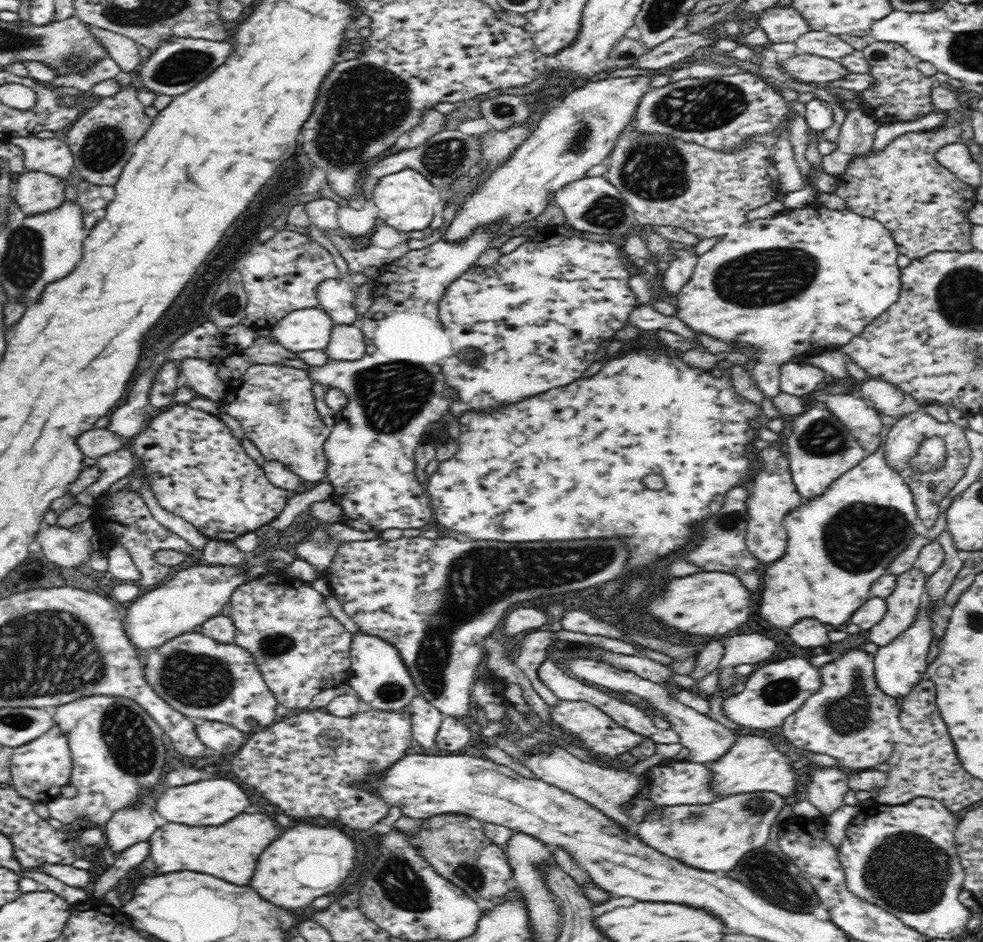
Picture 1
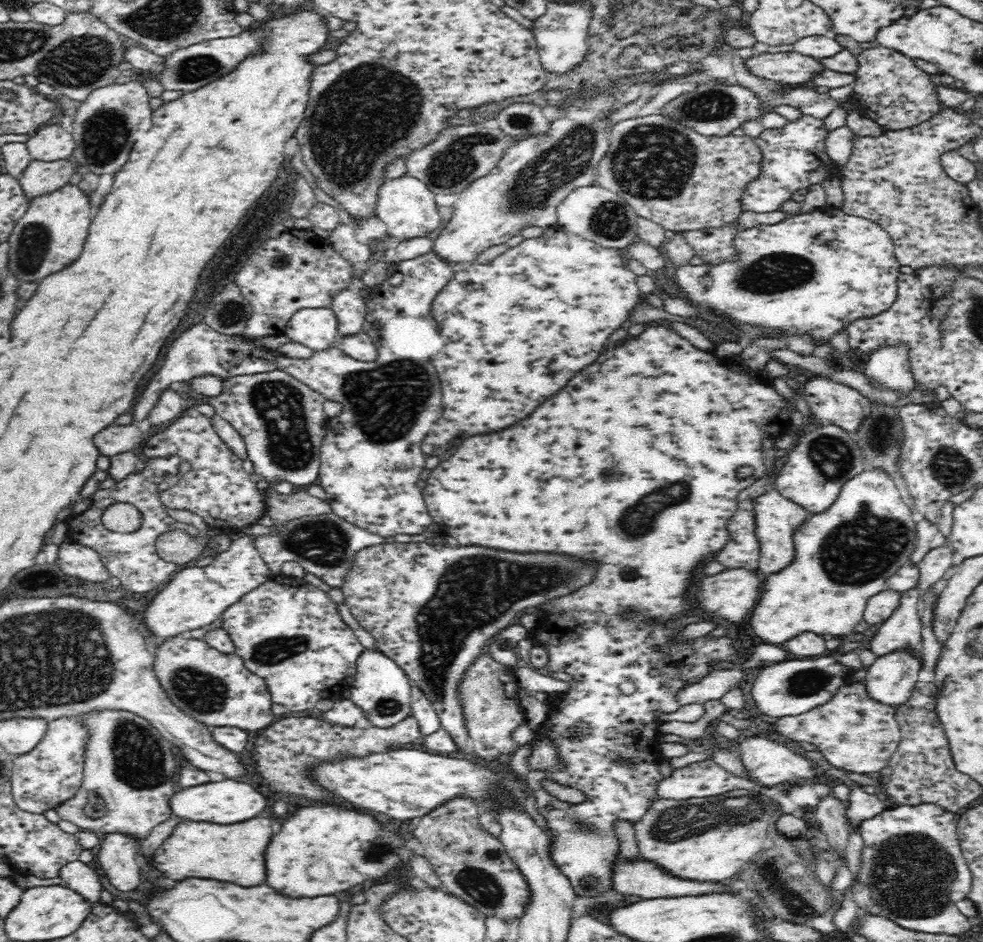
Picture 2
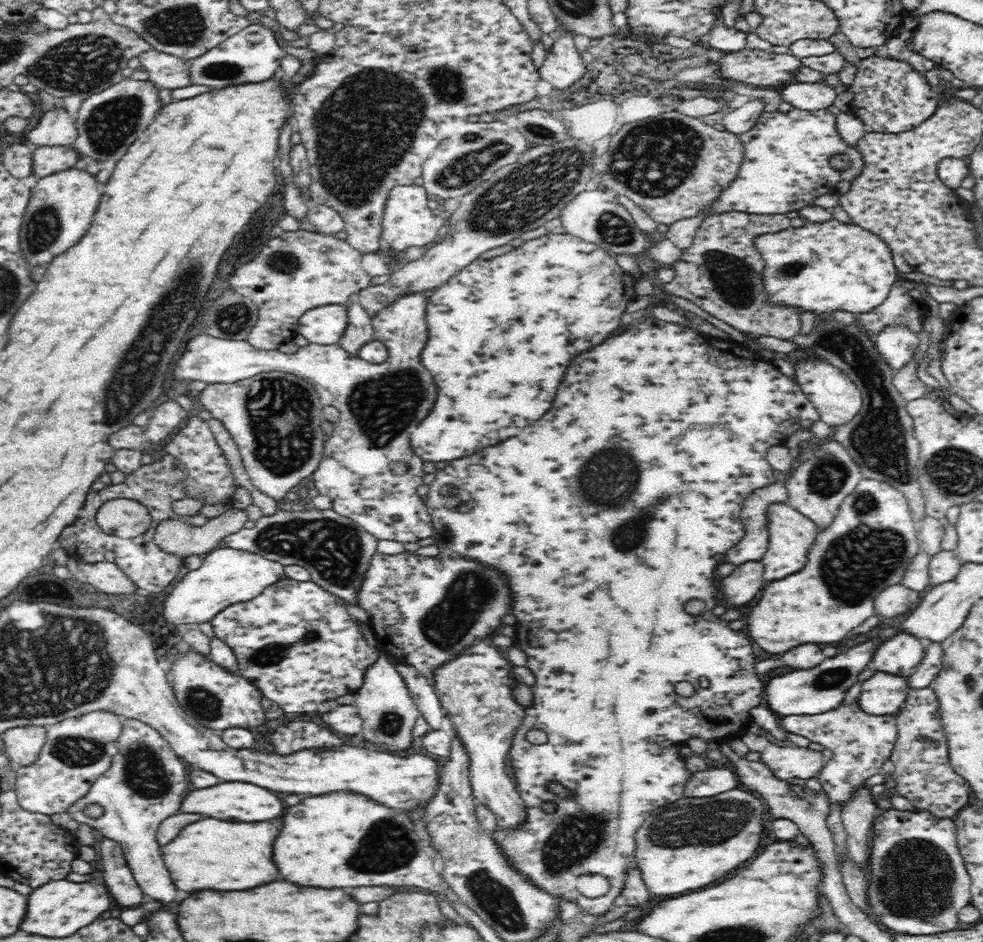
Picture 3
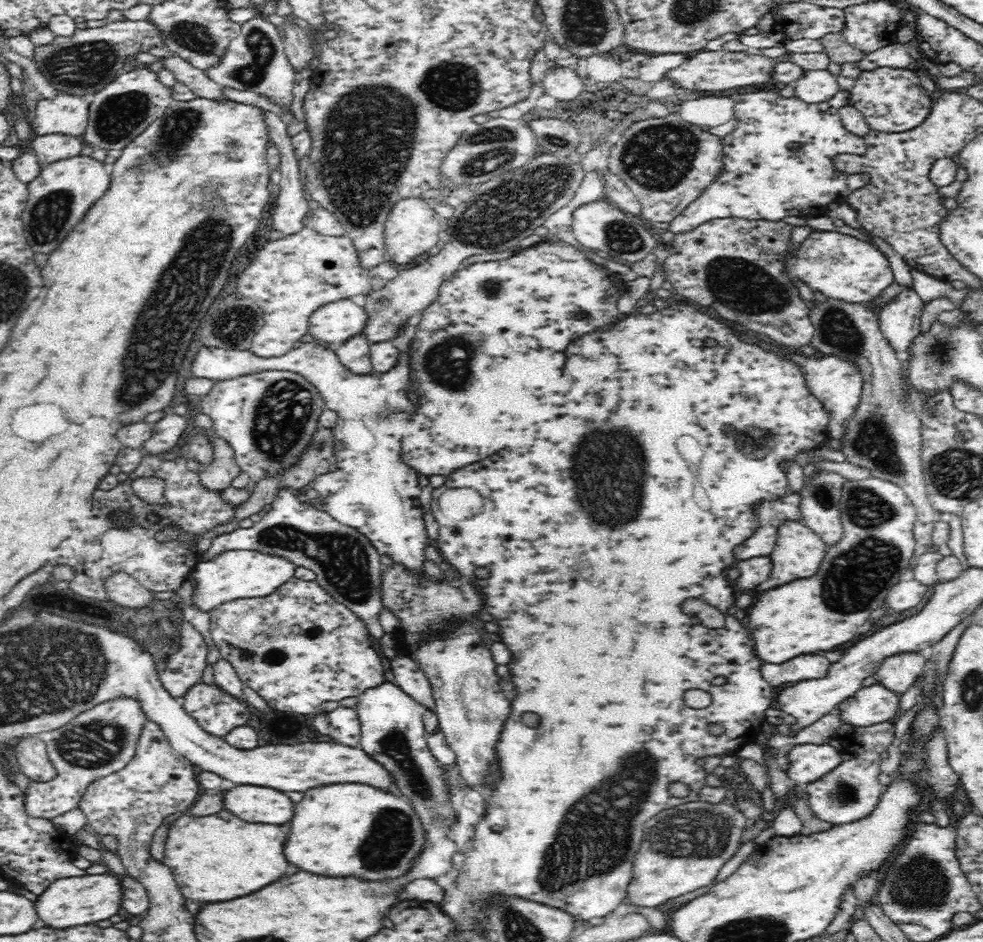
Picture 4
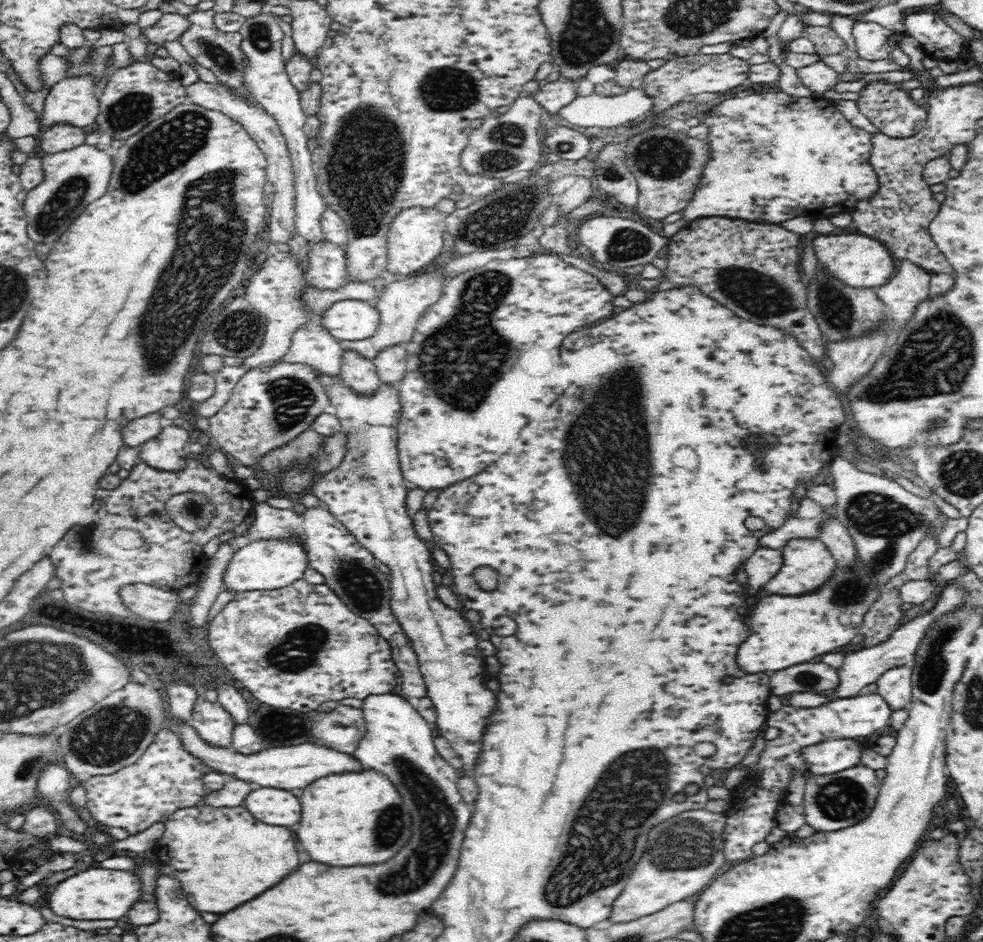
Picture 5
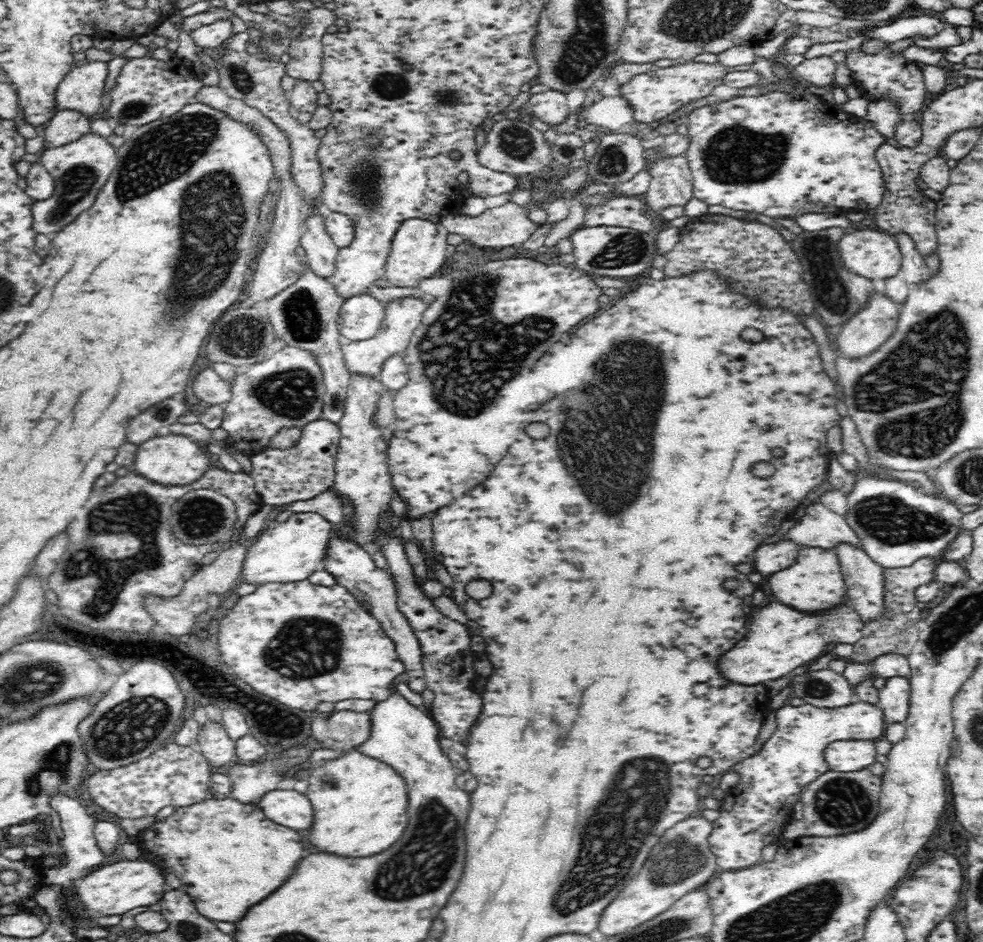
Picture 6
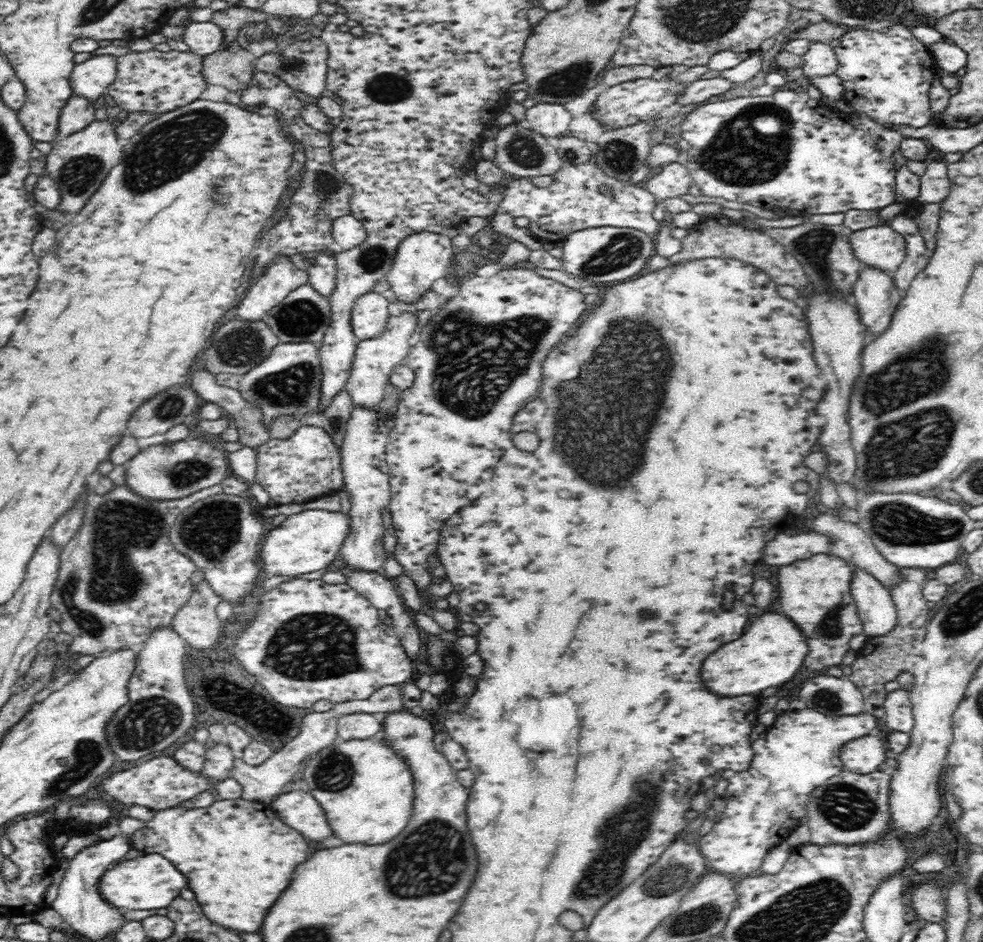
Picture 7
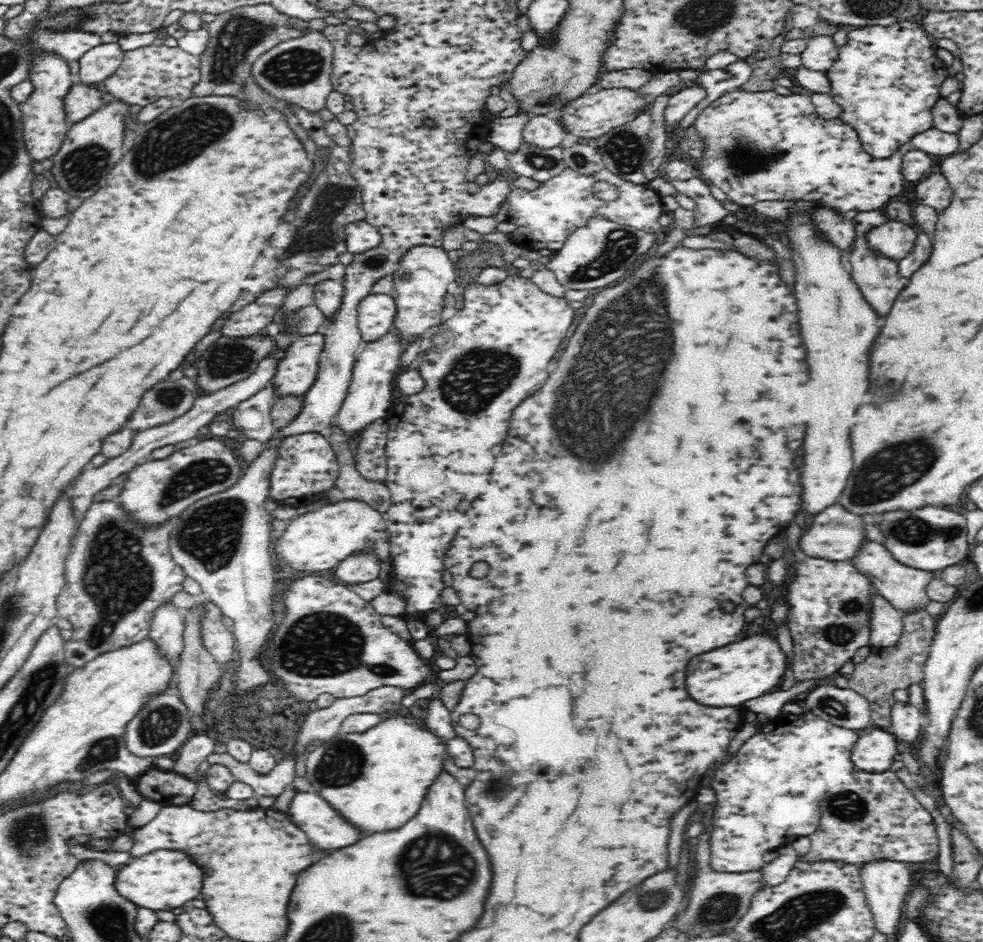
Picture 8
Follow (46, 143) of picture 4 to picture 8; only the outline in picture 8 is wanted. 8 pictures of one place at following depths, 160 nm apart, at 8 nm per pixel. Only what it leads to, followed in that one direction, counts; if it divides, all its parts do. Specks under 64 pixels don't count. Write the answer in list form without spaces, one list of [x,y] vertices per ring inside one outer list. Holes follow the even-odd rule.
[[[78,81],[70,87],[64,99],[64,112],[68,125],[80,122],[102,106],[102,94],[90,85]]]

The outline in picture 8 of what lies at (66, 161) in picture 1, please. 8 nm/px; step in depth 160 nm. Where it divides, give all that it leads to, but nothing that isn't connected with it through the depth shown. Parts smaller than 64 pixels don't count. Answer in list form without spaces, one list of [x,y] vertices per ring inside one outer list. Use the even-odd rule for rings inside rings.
[[[100,44],[91,48],[80,58],[80,70],[76,75],[78,82],[93,86],[108,80],[116,74],[126,52],[118,44]]]

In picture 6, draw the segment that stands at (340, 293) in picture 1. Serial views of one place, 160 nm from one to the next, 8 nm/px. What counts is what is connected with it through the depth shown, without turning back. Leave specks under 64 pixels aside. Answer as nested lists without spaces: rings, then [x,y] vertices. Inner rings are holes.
[[[350,372],[344,416],[338,424],[341,437],[335,462],[335,480],[331,489],[354,504],[355,542],[371,551],[372,538],[374,532],[378,531],[380,516],[389,508],[392,493],[395,491],[386,465],[386,444],[380,429],[372,423],[372,416],[377,411],[376,404],[383,390],[384,386],[378,378],[362,375],[360,372]]]

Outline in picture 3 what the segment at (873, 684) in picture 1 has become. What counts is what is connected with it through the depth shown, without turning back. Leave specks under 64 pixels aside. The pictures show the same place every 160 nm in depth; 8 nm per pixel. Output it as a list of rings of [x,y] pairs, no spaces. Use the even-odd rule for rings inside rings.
[[[855,700],[851,703],[842,702],[836,706],[836,708],[832,708],[832,710],[820,714],[780,717],[778,724],[783,727],[783,730],[786,730],[786,733],[804,736],[804,738],[808,738],[810,742],[816,742],[816,744],[821,744],[824,748],[830,750],[832,758],[825,762],[817,774],[817,777],[819,778],[821,787],[826,791],[828,798],[834,804],[837,802],[837,804],[845,805],[852,790],[854,790],[856,786],[864,784],[866,778],[870,778],[870,776],[874,776],[874,774],[880,774],[882,764],[891,757],[892,749],[897,739],[895,715],[896,714],[882,714],[882,716],[878,716],[868,714],[864,712],[863,708],[860,708],[860,703]]]

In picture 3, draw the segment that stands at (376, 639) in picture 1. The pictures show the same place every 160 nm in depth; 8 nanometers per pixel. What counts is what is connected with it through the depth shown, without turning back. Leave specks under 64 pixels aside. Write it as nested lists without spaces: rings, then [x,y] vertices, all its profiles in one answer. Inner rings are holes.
[[[386,654],[380,655],[374,664],[368,666],[360,688],[353,692],[353,704],[363,720],[361,733],[368,742],[379,744],[390,753],[408,753],[412,746],[412,728],[421,716],[402,675],[386,657]]]

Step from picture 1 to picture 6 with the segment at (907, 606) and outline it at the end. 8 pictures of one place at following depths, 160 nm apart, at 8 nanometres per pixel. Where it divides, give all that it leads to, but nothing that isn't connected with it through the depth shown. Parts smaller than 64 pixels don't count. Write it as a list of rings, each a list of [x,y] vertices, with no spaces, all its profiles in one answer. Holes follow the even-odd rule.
[[[890,676],[878,692],[877,704],[883,710],[886,722],[904,722],[909,713],[911,684],[906,676]]]

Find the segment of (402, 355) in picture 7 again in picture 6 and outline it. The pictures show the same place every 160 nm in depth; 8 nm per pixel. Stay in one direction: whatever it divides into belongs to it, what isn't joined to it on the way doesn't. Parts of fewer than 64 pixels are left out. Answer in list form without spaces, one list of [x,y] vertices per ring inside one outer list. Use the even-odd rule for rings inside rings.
[[[400,296],[400,298],[384,302],[384,305],[384,320],[376,336],[368,340],[344,342],[341,349],[349,372],[360,372],[362,375],[378,378],[384,360],[399,353],[404,354],[414,329],[418,328],[420,322],[422,322],[424,311],[429,304],[420,296]]]

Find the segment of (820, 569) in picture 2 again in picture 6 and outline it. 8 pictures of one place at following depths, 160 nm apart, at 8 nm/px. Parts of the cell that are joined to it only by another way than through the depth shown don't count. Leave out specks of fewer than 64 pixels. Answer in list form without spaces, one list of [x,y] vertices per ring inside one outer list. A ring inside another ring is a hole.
[[[865,471],[857,474],[857,480],[855,481],[854,488],[850,494],[847,495],[847,506],[848,511],[844,514],[846,522],[850,525],[850,528],[858,535],[860,540],[861,550],[866,553],[873,561],[876,561],[882,568],[902,568],[910,566],[915,560],[918,560],[922,557],[934,557],[938,561],[941,558],[942,552],[946,551],[946,548],[955,540],[956,536],[963,532],[962,520],[963,514],[960,513],[960,510],[956,506],[945,499],[943,496],[927,496],[924,494],[921,489],[915,488],[914,484],[908,482],[894,480],[888,476],[881,476],[876,474],[867,474]],[[848,596],[842,604],[828,608],[828,612],[816,614],[800,612],[786,604],[772,602],[750,618],[748,636],[719,658],[719,669],[728,680],[738,684],[766,684],[790,674],[804,662],[814,662],[814,658],[822,656],[830,643],[854,644],[862,637],[862,617],[856,613]]]

